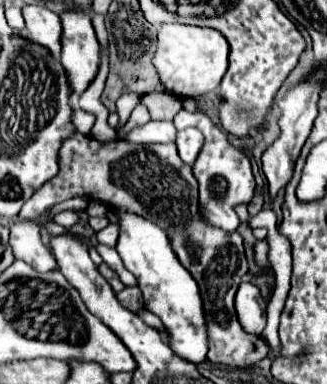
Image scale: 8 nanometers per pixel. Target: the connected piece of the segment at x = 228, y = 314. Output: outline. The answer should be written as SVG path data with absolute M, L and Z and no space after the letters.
M75 132L67 142L63 142L61 148L61 168L59 174L51 180L47 180L21 208L19 218L29 220L35 216L41 216L49 206L63 202L73 196L87 196L95 198L103 204L111 204L113 208L123 208L129 212L135 212L147 220L153 220L159 224L173 246L173 252L177 254L179 262L191 272L195 282L199 284L201 290L201 300L203 300L203 310L205 310L205 322L207 322L207 360L217 364L217 366L229 366L229 368L249 368L261 362L267 356L267 344L263 344L263 338L251 336L243 332L237 316L235 316L235 306L233 298L235 292L241 284L243 274L247 274L247 258L243 250L243 238L237 232L223 232L219 228L211 228L209 224L203 224L199 216L199 200L197 200L197 180L191 172L191 166L179 160L175 144L129 144L125 140L121 142L111 142L111 144L101 144L93 136L85 136L81 132Z

